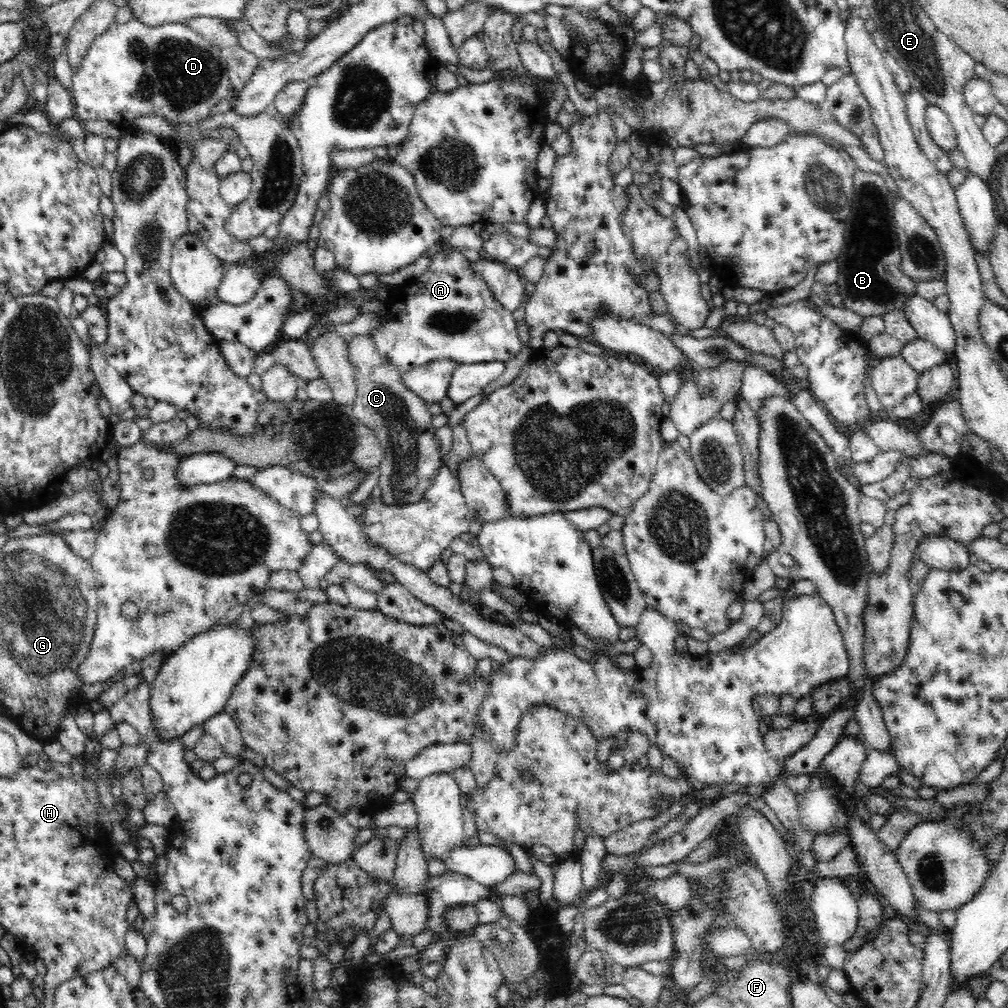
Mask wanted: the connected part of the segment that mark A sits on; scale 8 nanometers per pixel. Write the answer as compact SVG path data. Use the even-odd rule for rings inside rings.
M444 248L433 256L429 268L420 277L389 290L389 295L384 300L385 309L376 312L381 323L370 332L380 356L405 373L436 359L450 359L458 365L508 362L522 352L526 343L520 340L516 330L518 314L510 312L495 299L481 276L471 271L470 264L472 262L464 258L458 249Z

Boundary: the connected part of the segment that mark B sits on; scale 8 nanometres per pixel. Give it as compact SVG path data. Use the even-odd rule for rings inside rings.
M855 168L853 176L853 203L847 218L845 242L836 262L840 269L838 294L843 304L863 319L884 316L894 310L902 311L910 295L917 294L916 281L900 271L900 241L897 235L894 203L886 187L884 176L860 171Z

